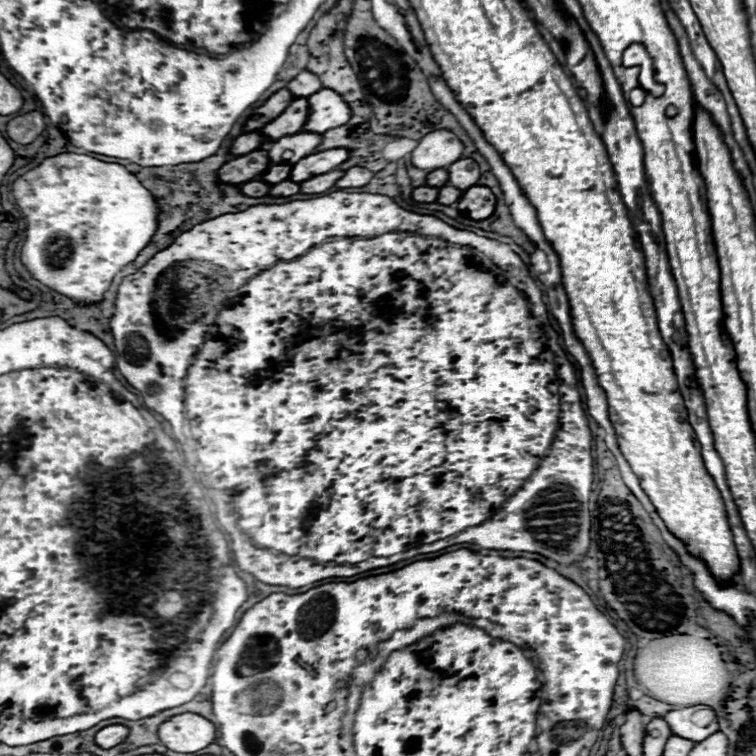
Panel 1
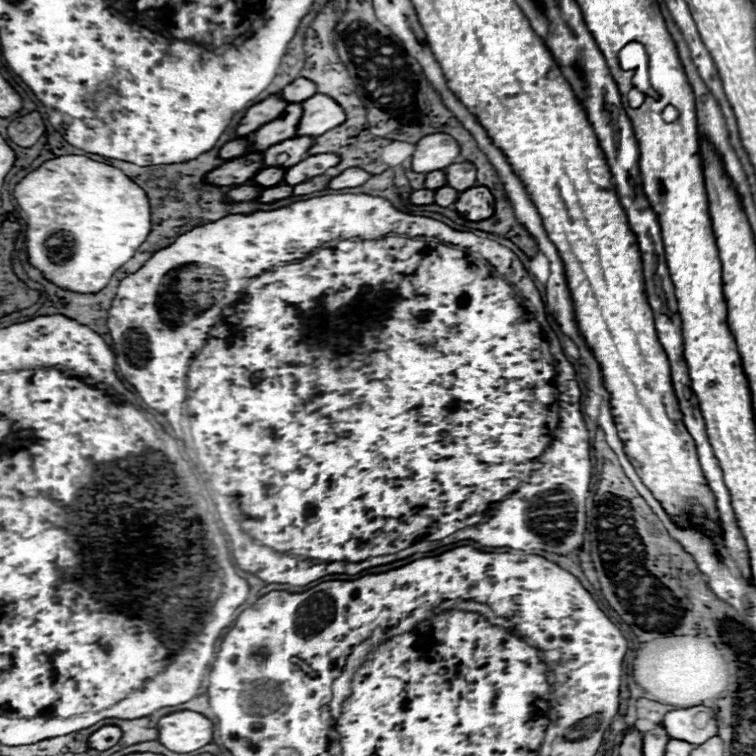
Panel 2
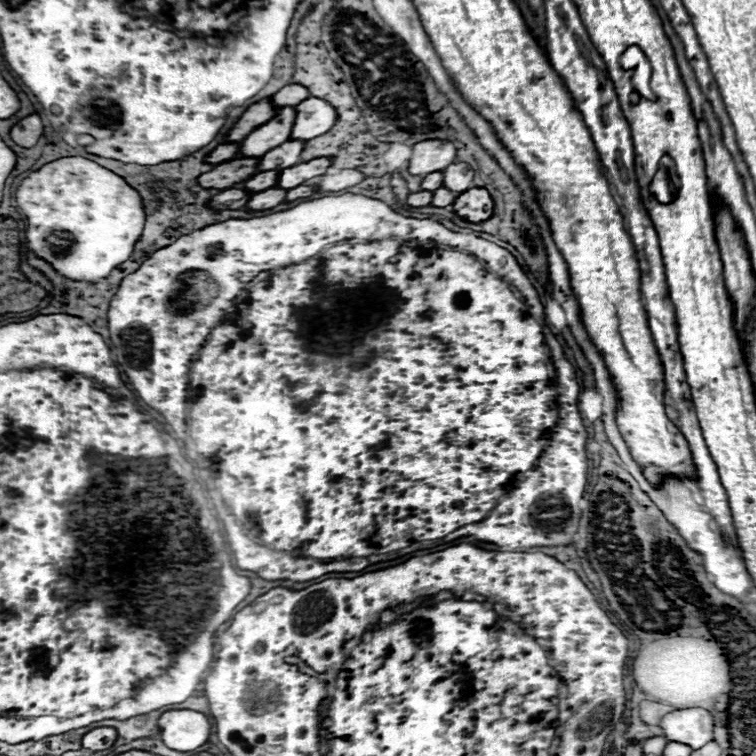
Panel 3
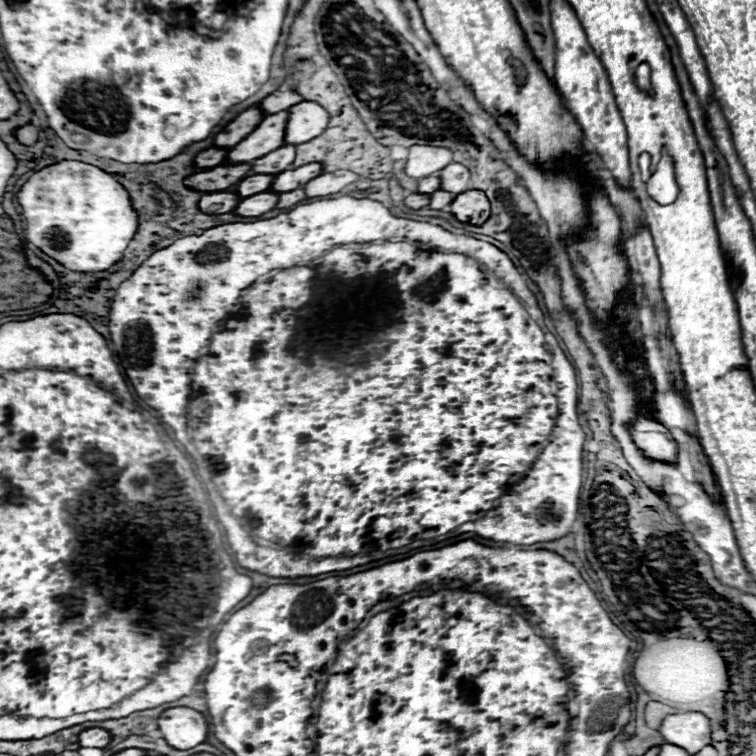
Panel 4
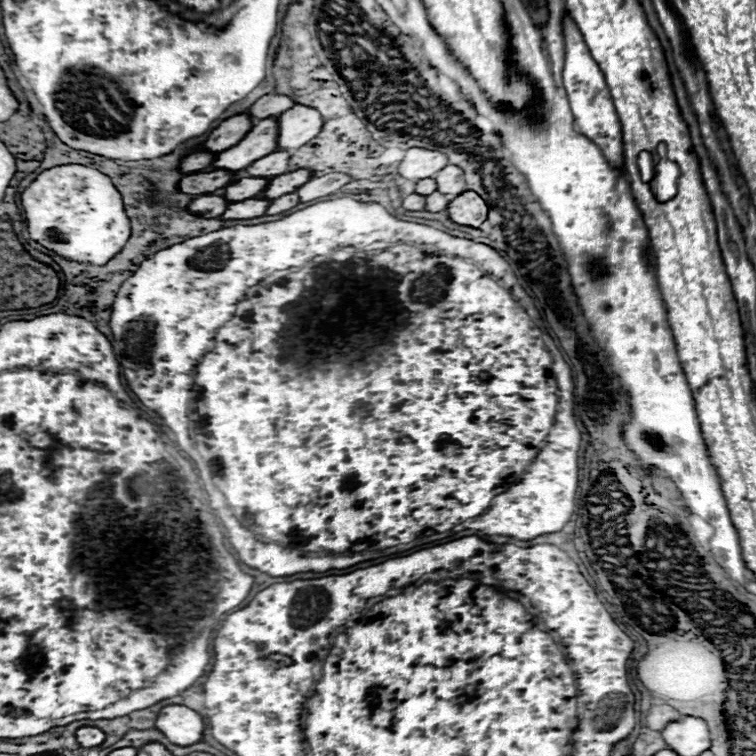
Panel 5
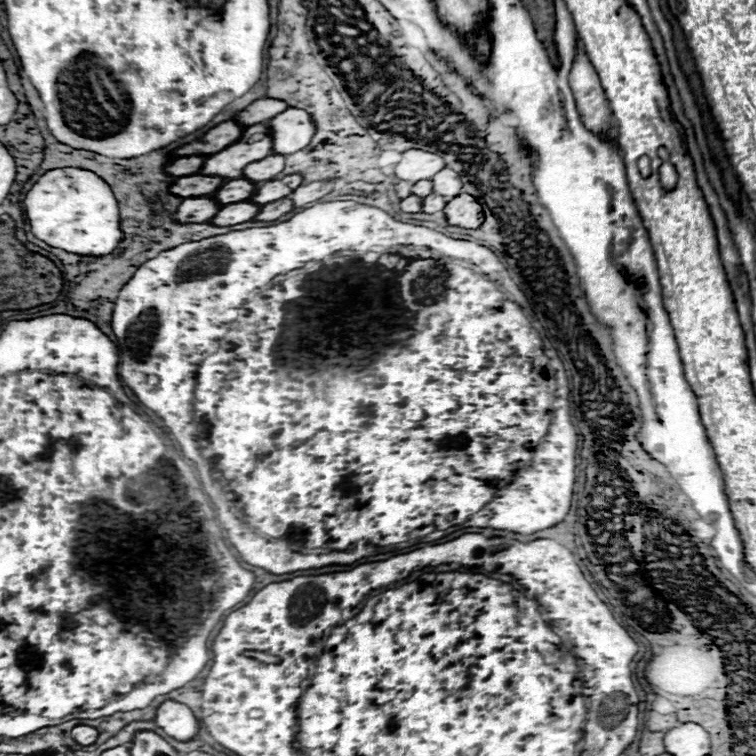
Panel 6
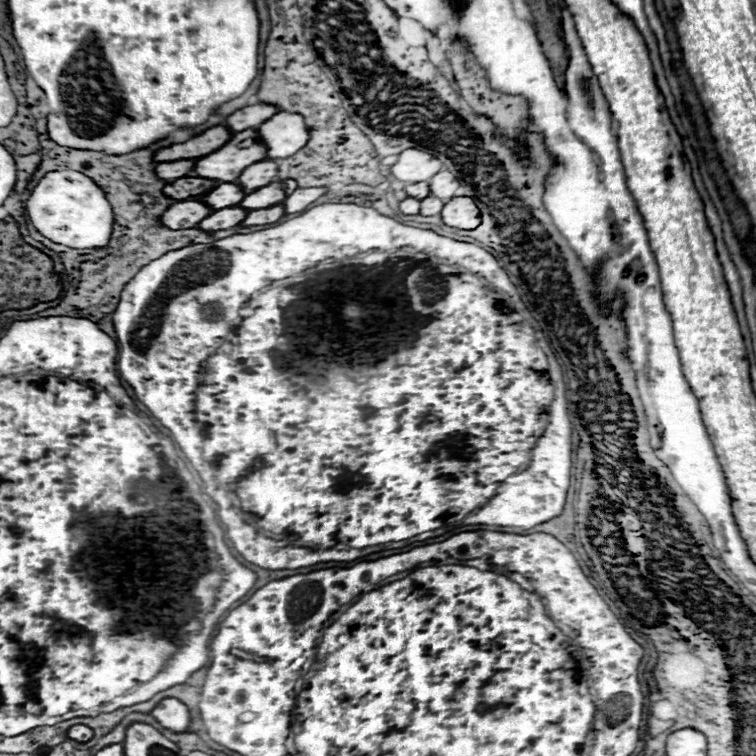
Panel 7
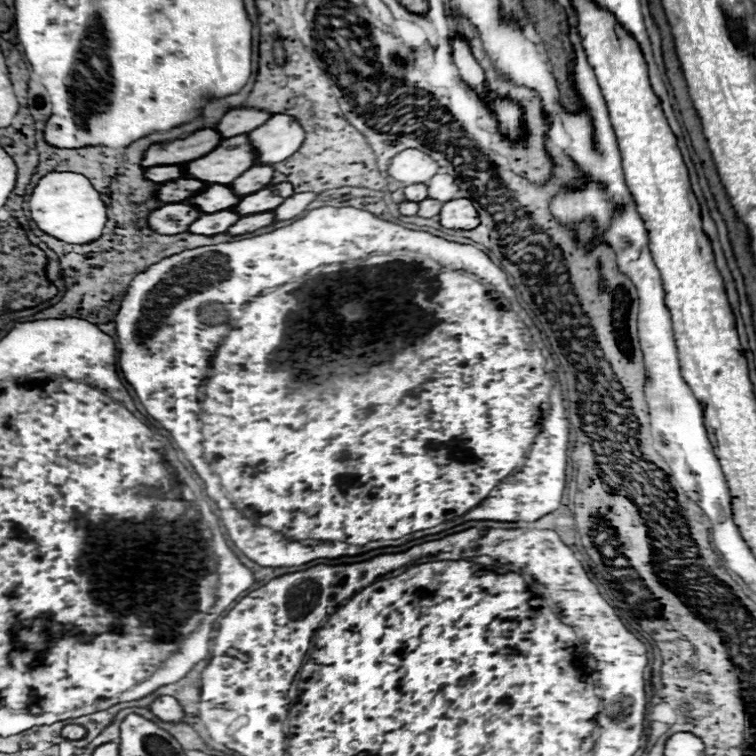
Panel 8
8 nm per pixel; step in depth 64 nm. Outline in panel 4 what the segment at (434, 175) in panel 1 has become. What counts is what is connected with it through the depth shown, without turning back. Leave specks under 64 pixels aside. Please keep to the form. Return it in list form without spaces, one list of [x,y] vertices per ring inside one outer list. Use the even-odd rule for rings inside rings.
[[[428,176],[428,178],[422,178],[418,182],[418,192],[426,192],[426,194],[432,194],[440,188],[440,178],[438,176]]]

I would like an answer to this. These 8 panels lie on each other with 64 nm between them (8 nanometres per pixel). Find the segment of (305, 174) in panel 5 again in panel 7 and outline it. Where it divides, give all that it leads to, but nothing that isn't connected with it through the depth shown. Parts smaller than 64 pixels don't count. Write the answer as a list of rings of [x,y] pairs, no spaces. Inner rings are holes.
[[[292,178],[268,184],[266,188],[258,188],[256,192],[250,192],[246,196],[246,200],[242,200],[240,206],[250,208],[250,210],[260,210],[260,208],[268,208],[272,204],[278,204],[282,200],[286,200],[294,190],[298,188],[298,182]]]

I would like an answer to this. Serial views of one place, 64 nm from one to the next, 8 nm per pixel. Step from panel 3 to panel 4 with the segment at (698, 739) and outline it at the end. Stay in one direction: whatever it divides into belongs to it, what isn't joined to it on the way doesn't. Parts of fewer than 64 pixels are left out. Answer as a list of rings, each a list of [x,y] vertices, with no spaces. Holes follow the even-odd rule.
[[[680,712],[666,716],[660,726],[660,734],[666,742],[686,748],[690,754],[712,742],[710,720],[702,712]]]

